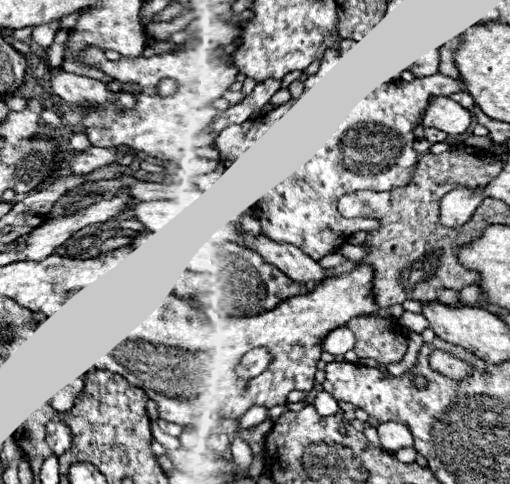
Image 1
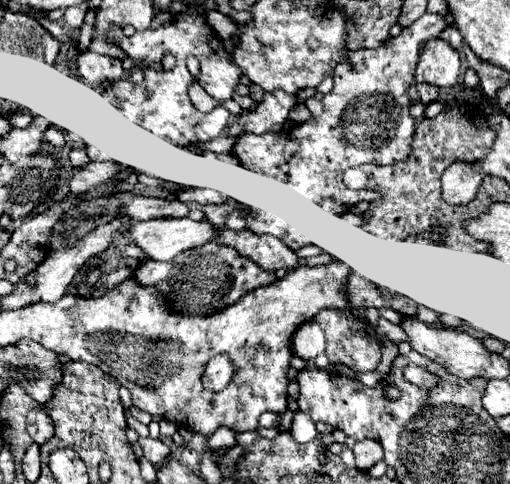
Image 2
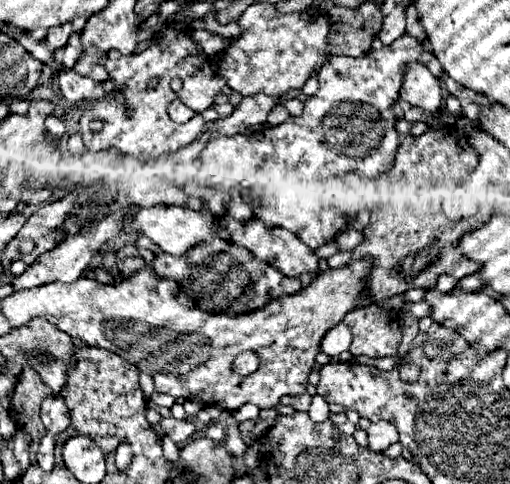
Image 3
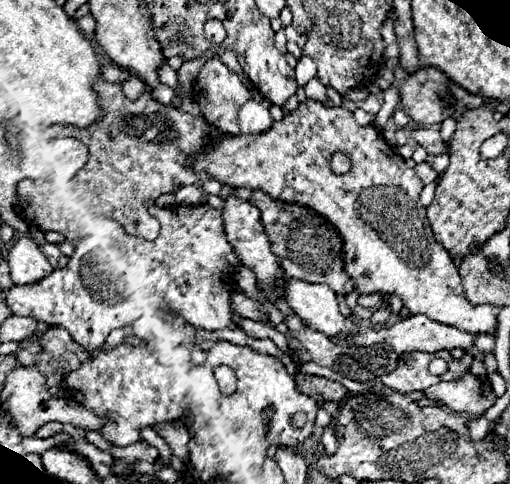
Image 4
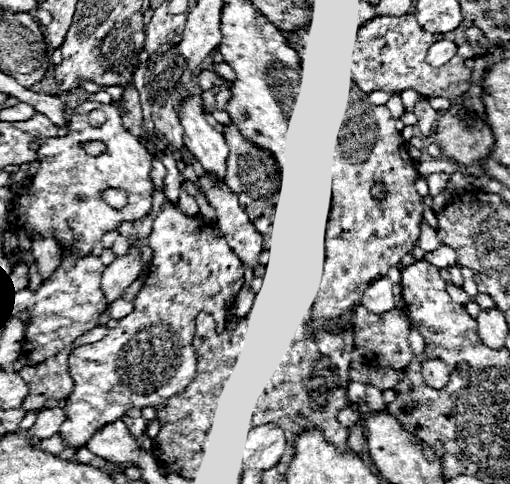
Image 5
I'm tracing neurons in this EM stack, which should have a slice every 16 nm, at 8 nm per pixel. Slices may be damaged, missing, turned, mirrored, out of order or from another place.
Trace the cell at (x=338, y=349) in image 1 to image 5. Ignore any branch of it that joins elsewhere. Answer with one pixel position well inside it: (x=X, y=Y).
(x=380, y=296)

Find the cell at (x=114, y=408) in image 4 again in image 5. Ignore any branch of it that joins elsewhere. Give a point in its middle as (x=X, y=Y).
(x=66, y=309)

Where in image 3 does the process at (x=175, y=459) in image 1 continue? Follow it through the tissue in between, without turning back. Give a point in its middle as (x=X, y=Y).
(x=178, y=430)

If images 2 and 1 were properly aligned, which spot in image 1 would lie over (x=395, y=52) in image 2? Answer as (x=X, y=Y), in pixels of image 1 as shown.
(x=405, y=94)

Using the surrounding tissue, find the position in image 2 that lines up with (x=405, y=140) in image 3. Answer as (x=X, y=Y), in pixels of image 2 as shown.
(x=420, y=125)

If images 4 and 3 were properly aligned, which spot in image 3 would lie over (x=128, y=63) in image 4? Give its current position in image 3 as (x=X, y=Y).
(x=460, y=298)

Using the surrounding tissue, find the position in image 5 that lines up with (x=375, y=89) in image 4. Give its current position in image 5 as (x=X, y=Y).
(x=451, y=184)

